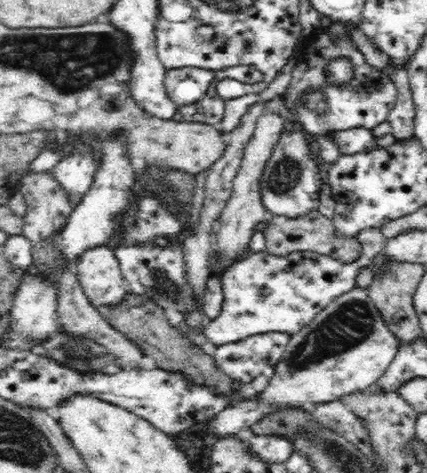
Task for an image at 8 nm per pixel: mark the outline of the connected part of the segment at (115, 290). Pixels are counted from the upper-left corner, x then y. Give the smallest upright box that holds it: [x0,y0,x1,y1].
[75,247,130,310]

